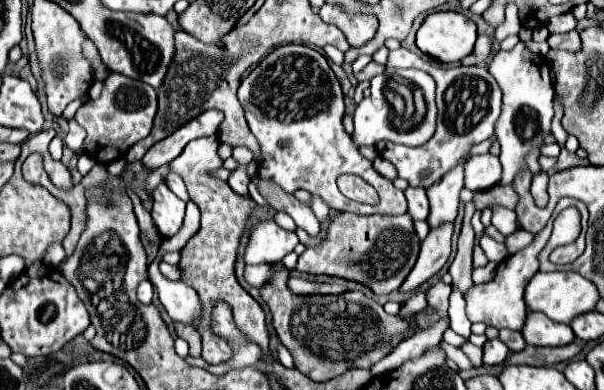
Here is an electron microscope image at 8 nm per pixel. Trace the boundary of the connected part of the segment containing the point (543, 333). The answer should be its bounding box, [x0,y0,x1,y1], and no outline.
[522,312,574,346]

